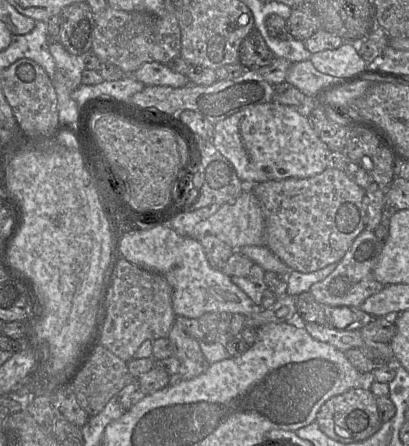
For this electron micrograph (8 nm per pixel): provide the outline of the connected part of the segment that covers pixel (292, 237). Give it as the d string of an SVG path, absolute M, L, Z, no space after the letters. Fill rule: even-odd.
M327 168L322 173L320 173L318 175L315 175L313 177L310 177L310 178L305 178L305 179L287 178L287 179L282 179L282 180L270 180L270 181L265 181L265 182L258 183L256 185L246 185L246 186L252 186L252 192L254 193L254 195L258 199L261 210L262 210L262 213L263 213L263 216L264 216L265 227L266 227L266 247L268 247L279 259L281 259L288 266L288 268L290 270L298 271L298 272L301 272L301 273L311 273L311 272L315 272L317 270L320 270L320 269L326 267L329 264L340 262L343 259L343 257L345 256L345 254L347 253L347 251L349 250L349 248L351 247L355 238L363 230L365 230L365 227L366 227L365 189L361 188L359 185L357 185L355 182L353 182L346 175L346 173L344 171L341 171L341 170L338 170L338 169L333 169L333 168Z

